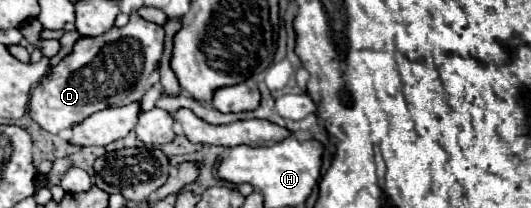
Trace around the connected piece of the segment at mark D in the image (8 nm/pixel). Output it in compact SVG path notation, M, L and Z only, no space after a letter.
M131 16L131 20L129 20L123 28L113 26L109 32L105 32L105 34L101 34L101 36L79 38L79 40L75 42L75 46L73 46L73 52L67 54L57 66L53 66L53 68L41 78L39 86L31 92L31 102L29 102L29 114L31 114L31 118L33 118L43 130L55 134L55 132L59 132L59 130L73 128L75 124L81 124L85 118L89 118L91 114L95 114L95 112L99 112L99 110L103 110L103 108L109 108L109 106L125 106L125 104L129 104L129 102L133 102L133 100L141 100L143 94L153 86L153 82L155 82L155 78L157 78L157 66L159 66L159 58L161 58L161 52L163 52L163 36L165 36L163 26L153 24L153 22L147 22L147 20L143 20L141 16Z

